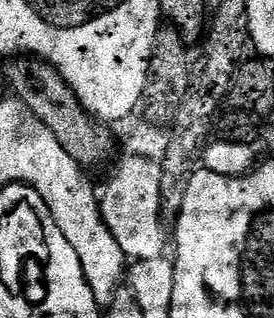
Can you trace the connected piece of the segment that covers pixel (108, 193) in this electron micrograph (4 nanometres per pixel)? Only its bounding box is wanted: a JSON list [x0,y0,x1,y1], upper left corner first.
[99,157,166,261]

